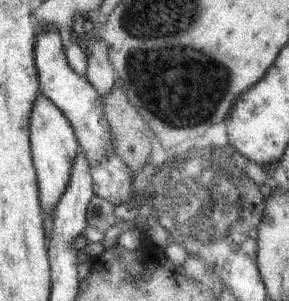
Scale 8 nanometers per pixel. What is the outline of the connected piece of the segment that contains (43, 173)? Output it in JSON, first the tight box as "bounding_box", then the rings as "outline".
{"bounding_box":[30,93,77,213],"outline":[[[38,93],[30,115],[30,144],[31,160],[35,168],[35,178],[39,183],[40,203],[43,204],[45,213],[58,205],[60,197],[67,189],[70,181],[71,167],[74,165],[77,139],[74,139],[72,126],[63,114],[47,96]]]}

